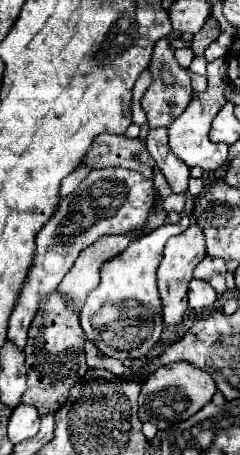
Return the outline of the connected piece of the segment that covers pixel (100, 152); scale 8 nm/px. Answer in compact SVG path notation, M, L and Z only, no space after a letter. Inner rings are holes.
M99 134L93 140L81 164L89 166L91 170L121 166L121 168L137 170L145 176L155 176L157 172L157 162L153 162L141 138L131 140L117 134Z

